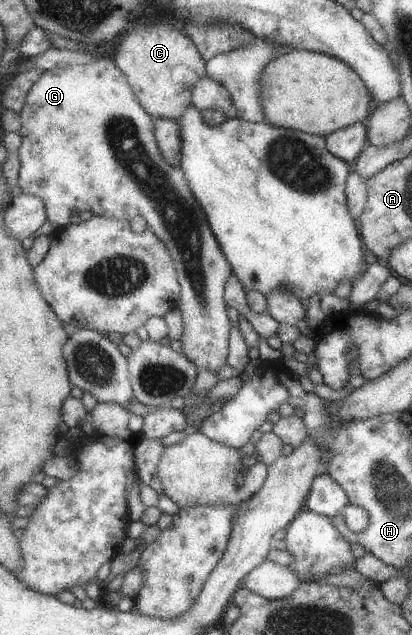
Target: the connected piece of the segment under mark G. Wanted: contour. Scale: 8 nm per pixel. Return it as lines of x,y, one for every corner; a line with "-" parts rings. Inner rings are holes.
101,59
84,65
62,66
52,69
46,69
41,76
31,85
26,92
23,106
20,108
19,118
21,127
19,128
20,144
17,149
19,168
17,172
17,188
26,195
36,196
42,200
46,220
51,221
57,229
68,224
72,213
87,210
92,215
100,217
109,217
120,221
130,221
133,216
143,216
146,222
146,228
149,228
153,234
163,243
167,249
168,256
172,260
176,270
176,279
179,285
177,307
181,314
183,323
183,333
179,342
181,343
181,352
183,356
190,360
197,368
205,368
205,372
216,372
226,364
226,354
228,352
228,334
229,324
227,314
225,313
225,303
223,302
222,292
226,278
231,275
230,266
227,264
223,253
220,251
211,229
206,223
206,218
200,209
200,206
192,197
188,186
185,186
183,180
184,174
179,167
167,164
160,155
154,139
154,126
151,117
137,104
135,95
124,79
123,73
109,60

